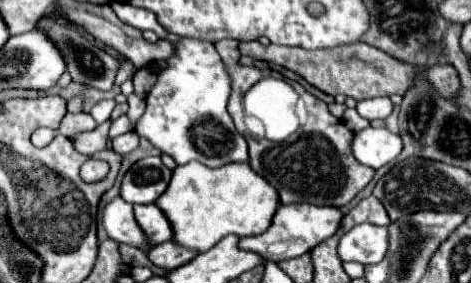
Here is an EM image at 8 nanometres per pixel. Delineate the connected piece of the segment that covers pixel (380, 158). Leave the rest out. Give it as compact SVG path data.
M365 128L355 134L355 140L351 144L355 158L373 170L379 170L381 166L395 160L403 150L403 140L399 134L389 132L387 128Z

